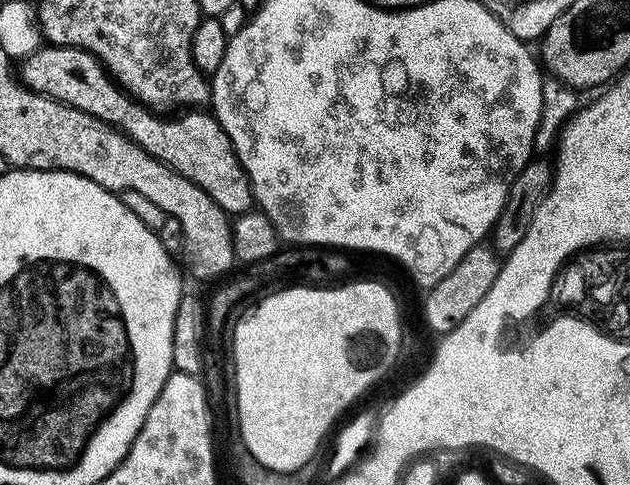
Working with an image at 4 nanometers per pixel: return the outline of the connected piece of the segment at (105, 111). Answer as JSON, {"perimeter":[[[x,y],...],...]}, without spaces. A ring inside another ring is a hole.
{"perimeter":[[[41,45],[26,59],[22,60],[18,68],[18,78],[30,91],[36,91],[42,95],[48,95],[50,99],[56,99],[58,103],[64,103],[70,107],[81,109],[93,117],[97,117],[103,123],[109,123],[112,127],[123,132],[124,135],[136,143],[141,149],[145,149],[157,161],[169,165],[181,177],[189,177],[193,185],[201,185],[217,205],[226,211],[228,216],[243,215],[256,206],[255,194],[251,192],[251,182],[247,171],[241,165],[225,129],[215,120],[214,114],[203,109],[187,109],[182,113],[175,113],[168,117],[163,113],[156,113],[150,107],[144,107],[136,103],[126,91],[122,90],[118,83],[112,79],[111,74],[103,68],[97,57],[93,57],[85,49],[80,47],[57,47],[54,45]]]}

